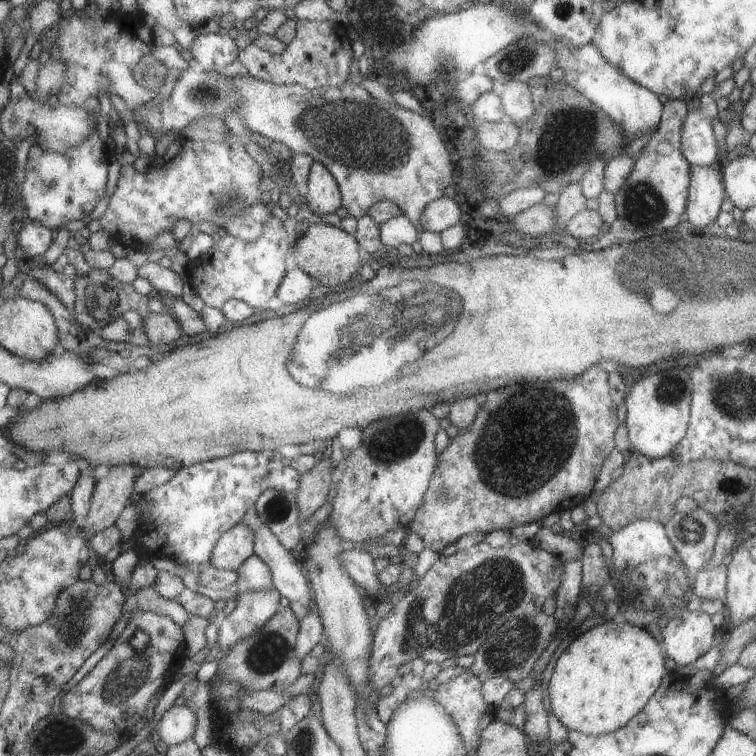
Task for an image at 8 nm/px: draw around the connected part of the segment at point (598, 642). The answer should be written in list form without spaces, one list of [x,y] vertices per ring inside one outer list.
[[[603,622],[585,632],[581,638],[571,642],[567,650],[559,656],[551,684],[549,684],[549,700],[551,712],[563,722],[571,732],[583,732],[589,736],[607,736],[623,728],[651,698],[651,694],[661,684],[665,674],[663,670],[663,654],[657,642],[641,628],[635,628],[625,622]]]

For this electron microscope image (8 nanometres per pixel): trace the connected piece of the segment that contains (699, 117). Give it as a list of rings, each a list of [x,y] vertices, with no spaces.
[[[711,94],[699,98],[699,108],[687,112],[681,130],[681,152],[691,168],[719,168],[723,160],[717,150],[711,120],[717,116],[717,100]]]

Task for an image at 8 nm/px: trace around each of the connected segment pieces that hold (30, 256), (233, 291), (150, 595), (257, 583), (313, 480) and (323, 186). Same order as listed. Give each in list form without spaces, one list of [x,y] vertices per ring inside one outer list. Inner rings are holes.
[[[21,222],[21,230],[17,232],[17,244],[25,252],[25,258],[29,262],[41,258],[53,244],[55,232],[49,230],[41,222]]]
[[[271,216],[265,222],[265,232],[259,240],[247,242],[227,234],[225,238],[217,240],[207,254],[201,254],[197,260],[189,260],[187,282],[205,302],[205,306],[221,310],[229,300],[241,300],[257,308],[257,312],[267,310],[269,300],[279,292],[285,276],[289,274],[285,260],[295,254],[293,248],[295,242],[291,242],[291,236],[287,236],[283,222],[277,216]]]
[[[153,586],[143,588],[139,592],[139,608],[141,608],[141,612],[155,612],[159,616],[173,618],[175,624],[179,624],[183,630],[191,618],[191,614],[183,608],[183,604],[179,604],[177,600],[167,600],[165,596],[157,594],[157,590],[153,590]]]
[[[251,556],[239,570],[239,582],[237,582],[237,592],[231,596],[231,600],[227,602],[227,606],[219,612],[219,618],[227,618],[235,612],[235,608],[239,606],[241,598],[245,594],[253,594],[253,592],[273,592],[275,586],[275,578],[273,572],[269,568],[269,564],[261,558],[261,556]]]
[[[323,454],[319,458],[319,464],[311,472],[301,476],[301,486],[295,494],[303,522],[309,520],[327,502],[333,470],[335,470],[335,462],[329,458],[329,454]]]
[[[323,162],[313,164],[309,184],[305,188],[305,198],[309,210],[315,216],[329,216],[343,208],[343,190],[339,188],[339,182]]]

